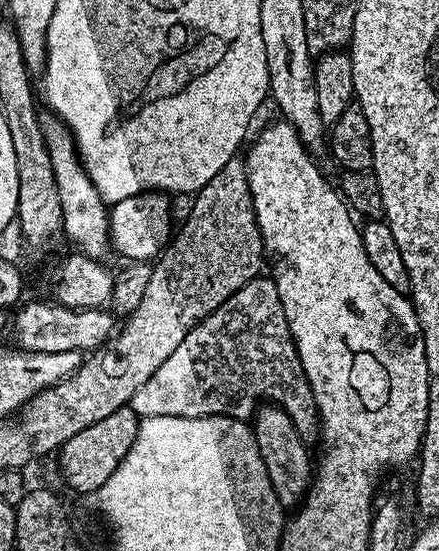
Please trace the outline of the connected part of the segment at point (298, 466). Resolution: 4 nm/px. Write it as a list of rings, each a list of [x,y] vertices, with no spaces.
[[[270,403],[264,404],[254,414],[253,428],[257,451],[261,451],[261,459],[265,463],[269,483],[273,483],[277,499],[285,507],[298,506],[306,497],[313,480],[313,457],[307,454],[308,442],[299,434],[289,415],[285,415],[285,411],[279,406]]]

